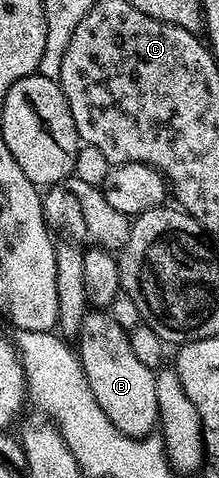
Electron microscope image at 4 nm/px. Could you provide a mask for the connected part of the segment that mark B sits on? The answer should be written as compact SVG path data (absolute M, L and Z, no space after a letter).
M92 309L81 320L77 335L79 363L83 365L83 375L101 404L101 412L119 431L130 438L145 438L156 429L159 420L157 408L156 371L145 368L133 348L129 348L129 333L113 320L110 313L102 309Z

